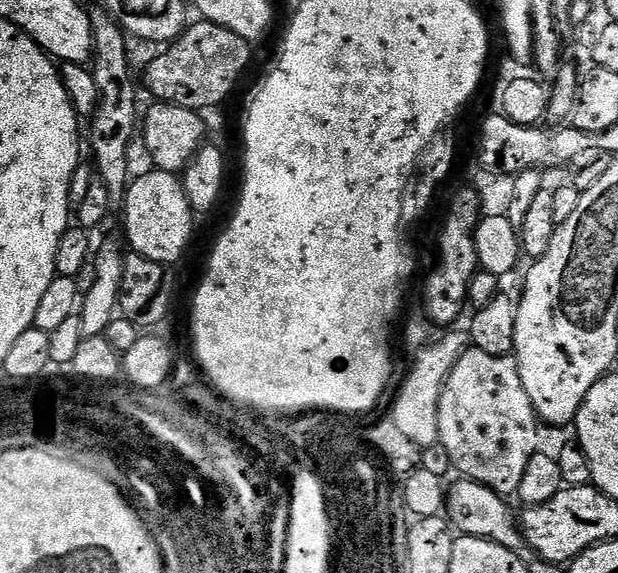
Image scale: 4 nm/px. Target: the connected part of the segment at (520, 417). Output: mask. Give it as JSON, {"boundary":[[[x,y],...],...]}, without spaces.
{"boundary":[[[474,347],[465,349],[453,365],[438,403],[438,442],[447,449],[454,470],[506,497],[516,494],[527,461],[538,450],[537,427],[539,420],[522,387],[516,358],[484,353]]]}

